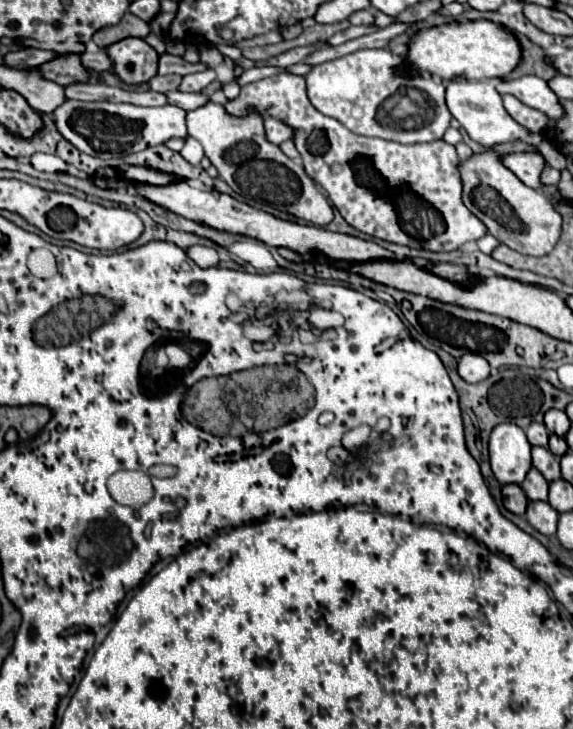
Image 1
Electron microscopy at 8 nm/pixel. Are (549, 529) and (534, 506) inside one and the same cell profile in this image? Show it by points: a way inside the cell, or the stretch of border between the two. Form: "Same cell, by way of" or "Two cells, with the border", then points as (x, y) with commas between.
Same cell, by way of (552, 522)

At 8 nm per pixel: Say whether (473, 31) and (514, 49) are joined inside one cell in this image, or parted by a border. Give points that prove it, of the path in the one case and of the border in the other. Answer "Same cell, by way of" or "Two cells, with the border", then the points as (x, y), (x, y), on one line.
Same cell, by way of (489, 33)

